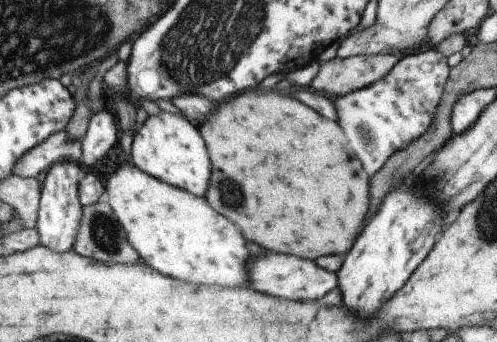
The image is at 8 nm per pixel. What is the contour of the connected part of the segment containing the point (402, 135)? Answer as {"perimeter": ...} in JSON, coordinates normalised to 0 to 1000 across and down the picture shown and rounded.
{"perimeter":[[[869,140],[837,161],[809,161],[789,202],[748,249],[666,284],[680,319],[678,360],[692,371],[704,430],[744,512],[761,506],[773,471],[797,439],[809,439],[861,383],[903,222],[897,170]]]}

